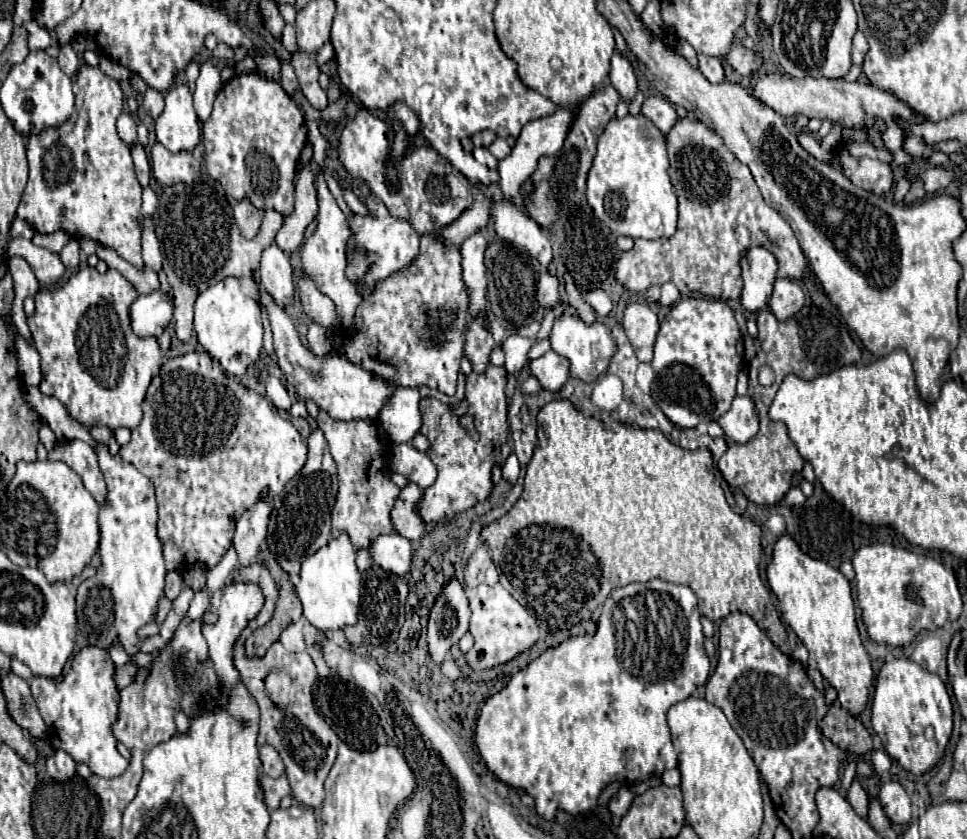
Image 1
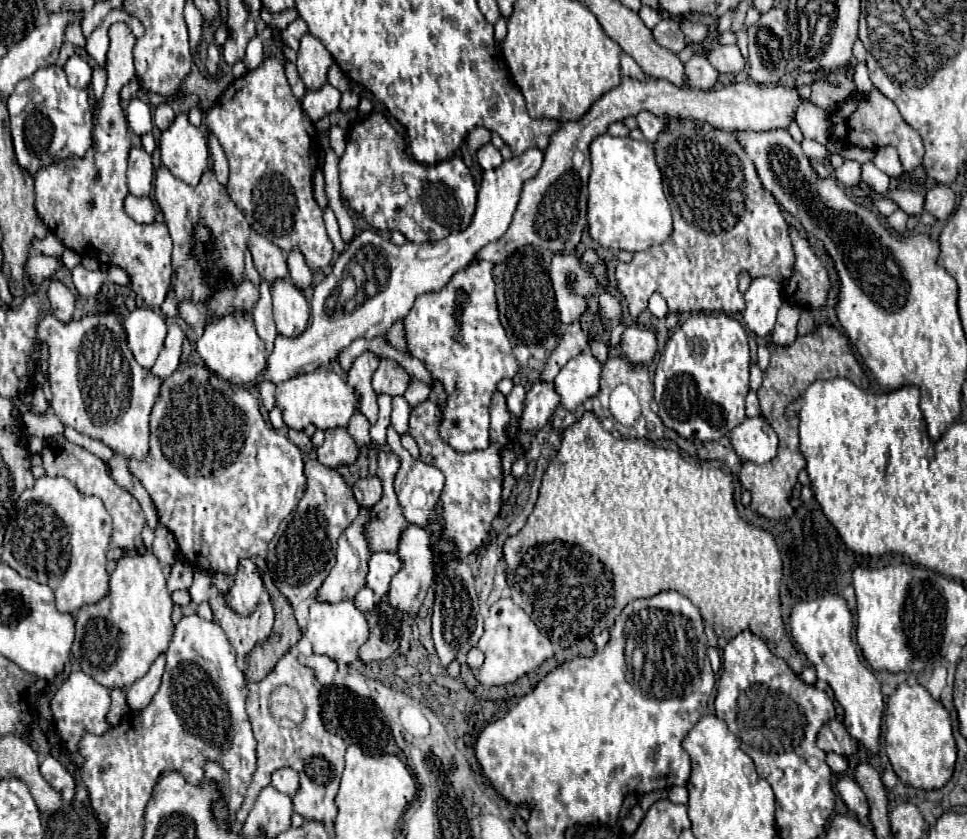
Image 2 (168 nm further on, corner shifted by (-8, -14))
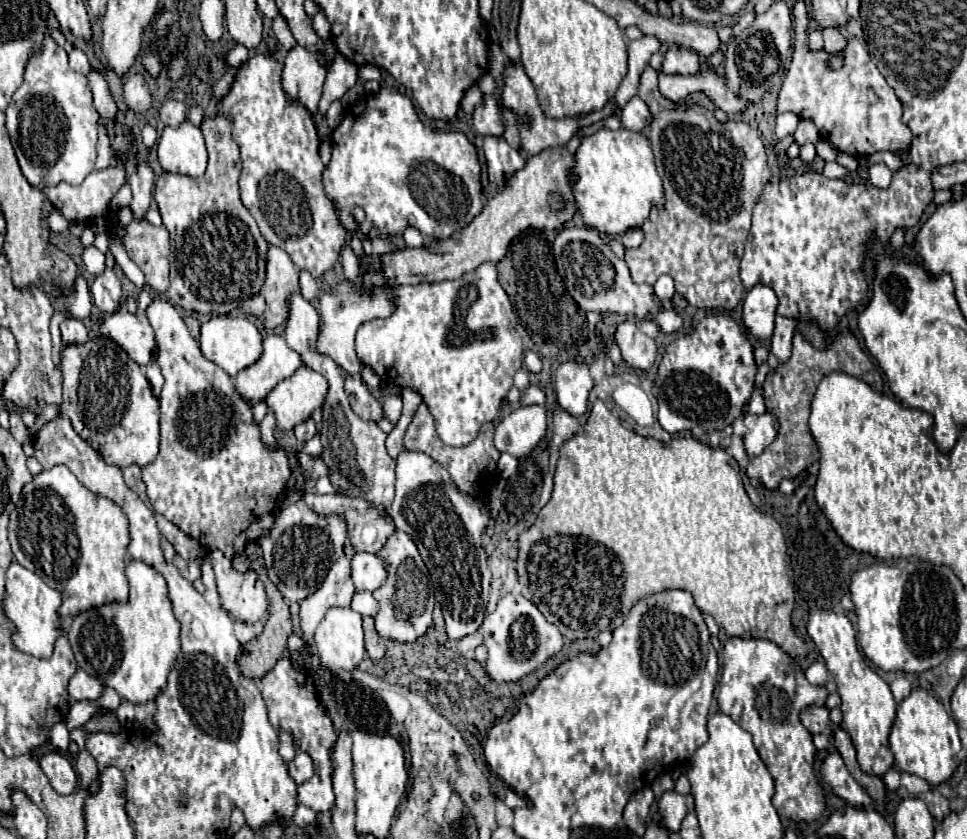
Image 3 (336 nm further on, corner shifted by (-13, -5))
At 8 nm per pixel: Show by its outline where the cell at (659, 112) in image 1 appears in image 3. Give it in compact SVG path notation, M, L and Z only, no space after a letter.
M634 96L634 98L622 108L620 120L622 120L622 126L624 126L624 128L634 130L634 132L642 132L646 126L650 126L652 114L650 114L648 104L646 104L640 96Z

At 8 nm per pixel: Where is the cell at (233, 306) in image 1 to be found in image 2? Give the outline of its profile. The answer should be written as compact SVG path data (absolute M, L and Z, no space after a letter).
M231 313L209 323L201 339L197 341L197 353L211 373L215 373L217 377L221 377L231 385L243 385L243 387L255 385L267 361L265 345L255 331L253 319L249 319L245 313Z

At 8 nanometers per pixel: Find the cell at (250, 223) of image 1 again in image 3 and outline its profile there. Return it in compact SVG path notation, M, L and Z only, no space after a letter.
M270 246L266 254L266 280L262 286L266 310L260 324L264 330L276 330L286 322L286 298L292 290L298 292L298 266L292 264L290 256L282 248Z

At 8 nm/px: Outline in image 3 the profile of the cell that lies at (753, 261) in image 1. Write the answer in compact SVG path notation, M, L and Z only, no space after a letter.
M756 284L746 292L742 318L746 328L760 340L766 340L774 332L774 316L778 308L776 292L766 284Z

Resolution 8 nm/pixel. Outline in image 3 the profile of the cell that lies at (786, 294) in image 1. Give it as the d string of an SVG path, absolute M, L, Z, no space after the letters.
M776 316L776 328L772 336L772 354L778 358L778 362L788 360L792 350L792 336L796 332L796 320L788 316Z

